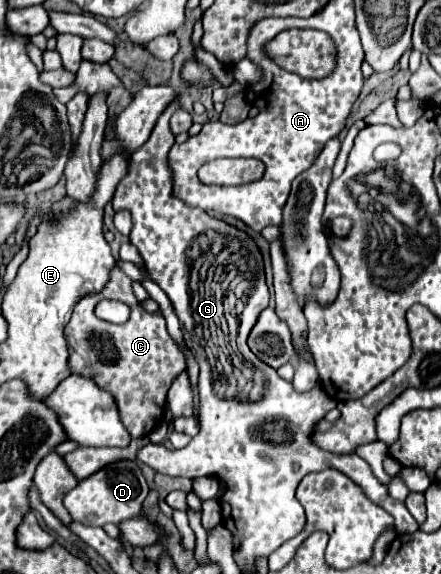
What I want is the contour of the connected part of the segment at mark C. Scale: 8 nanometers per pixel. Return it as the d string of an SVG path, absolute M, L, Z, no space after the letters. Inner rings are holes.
M115 267L111 281L103 291L89 293L75 305L65 337L71 351L71 373L93 377L101 389L107 389L115 397L121 421L129 429L131 437L145 437L159 425L167 401L167 391L179 371L185 369L185 357L167 333L163 315L147 313L141 303L135 301L131 283L131 277ZM101 299L127 303L131 307L129 321L123 325L113 325L97 319L93 309Z

